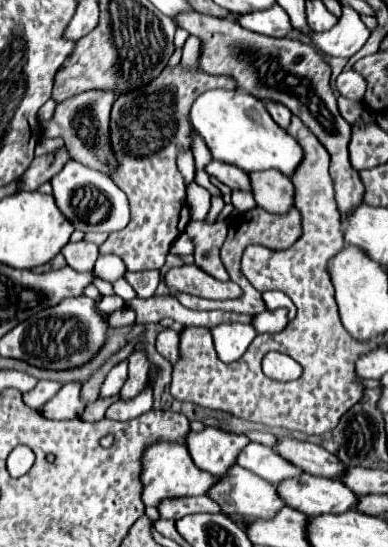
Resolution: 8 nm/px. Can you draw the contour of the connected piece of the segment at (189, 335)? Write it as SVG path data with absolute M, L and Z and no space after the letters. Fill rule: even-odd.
M292 116L292 122L286 128L286 132L296 136L296 140L304 146L304 154L306 154L300 170L296 170L296 178L292 180L296 186L296 208L302 212L302 236L288 250L280 250L280 252L272 252L270 248L262 248L262 246L248 246L242 256L242 274L248 278L248 282L256 290L280 290L280 292L288 294L290 300L298 308L296 318L290 320L286 324L286 328L280 332L258 334L252 340L252 344L248 346L248 350L244 352L244 356L230 364L224 364L222 360L218 360L210 330L194 328L194 326L186 328L180 336L180 358L174 364L170 394L180 402L192 402L202 408L222 410L222 412L228 412L236 418L244 418L250 422L278 426L278 428L302 432L308 436L312 436L312 434L322 436L322 434L330 432L332 428L336 428L342 414L346 410L350 410L350 406L354 406L364 394L364 386L358 382L358 376L354 372L354 360L366 350L366 346L356 342L344 330L344 326L338 318L336 302L334 302L334 284L328 274L330 260L344 248L340 214L338 214L336 200L334 200L332 178L328 174L330 154L326 152L326 148L320 144L320 140L310 132L310 128L300 118ZM270 350L276 350L276 352L282 352L282 354L288 354L290 358L294 358L302 366L302 376L292 382L278 382L278 380L264 376L260 362L262 362L264 354Z

